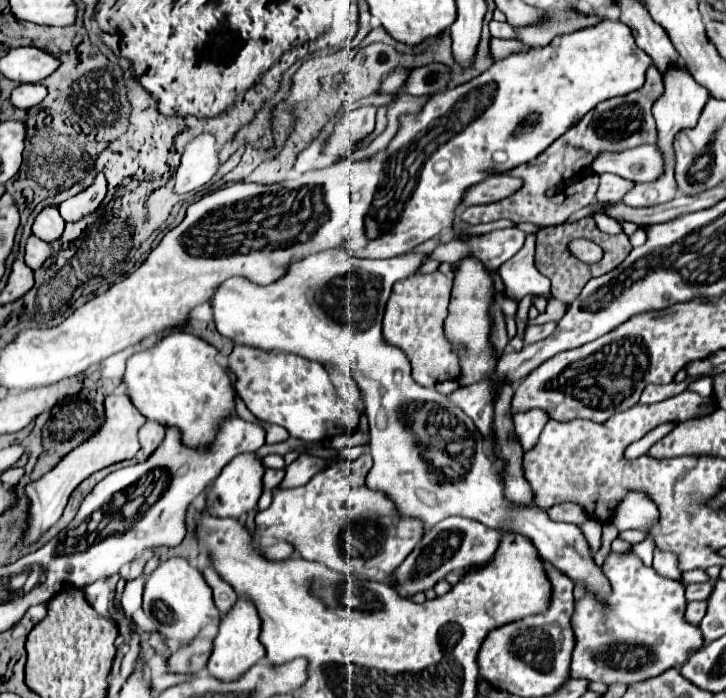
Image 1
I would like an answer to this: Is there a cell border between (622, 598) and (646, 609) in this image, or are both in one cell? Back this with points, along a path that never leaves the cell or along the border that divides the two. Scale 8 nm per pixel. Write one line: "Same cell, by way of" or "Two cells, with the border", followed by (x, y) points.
Same cell, by way of (634, 601)

